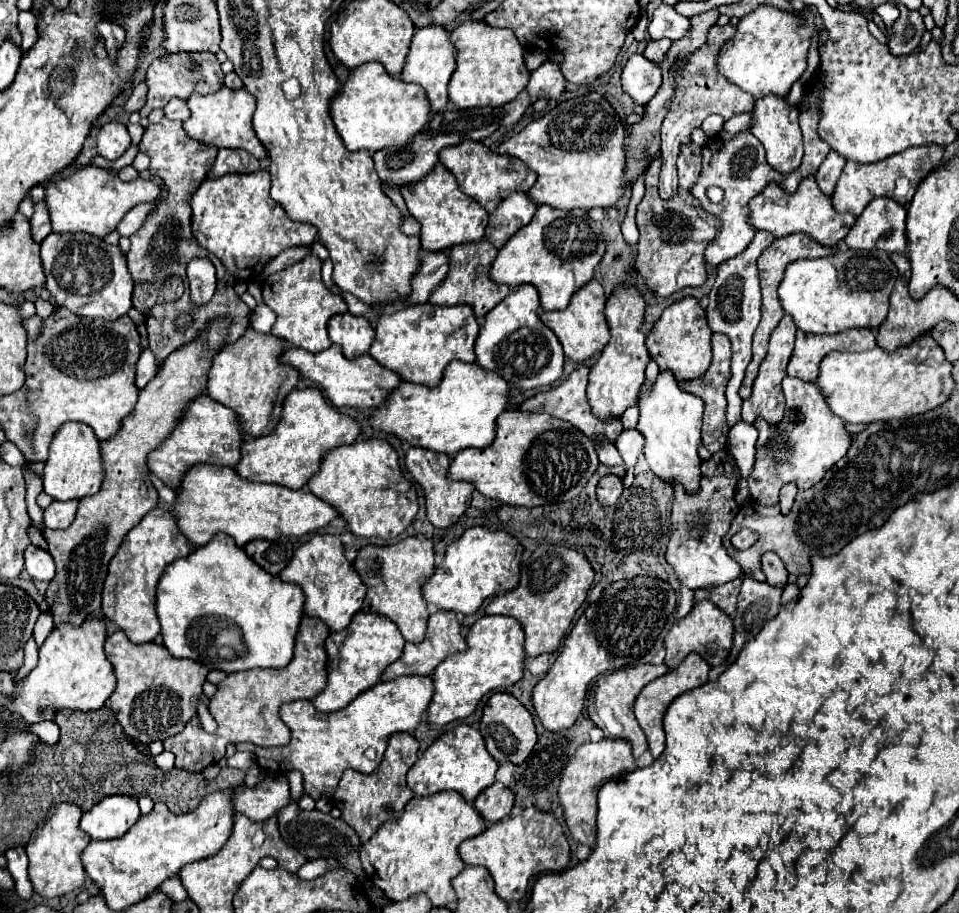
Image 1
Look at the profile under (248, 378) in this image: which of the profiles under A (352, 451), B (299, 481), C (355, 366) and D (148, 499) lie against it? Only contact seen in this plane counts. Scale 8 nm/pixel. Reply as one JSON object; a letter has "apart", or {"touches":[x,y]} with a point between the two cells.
{"A":"apart","B":{"touches":[278,420]},"C":{"touches":[286,364]},"D":{"touches":[210,366]}}

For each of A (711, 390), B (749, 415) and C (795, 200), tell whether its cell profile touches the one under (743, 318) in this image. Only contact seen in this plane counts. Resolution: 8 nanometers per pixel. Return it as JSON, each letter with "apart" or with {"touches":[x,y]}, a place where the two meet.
{"A":{"touches":[729,377]},"B":{"touches":[740,409]},"C":{"touches":[767,231]}}

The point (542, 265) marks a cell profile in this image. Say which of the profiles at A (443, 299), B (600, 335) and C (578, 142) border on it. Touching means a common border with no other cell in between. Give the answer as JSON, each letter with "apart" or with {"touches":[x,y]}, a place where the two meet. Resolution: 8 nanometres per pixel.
{"A":{"touches":[490,276]},"B":{"touches":[570,298]},"C":{"touches":[562,209]}}

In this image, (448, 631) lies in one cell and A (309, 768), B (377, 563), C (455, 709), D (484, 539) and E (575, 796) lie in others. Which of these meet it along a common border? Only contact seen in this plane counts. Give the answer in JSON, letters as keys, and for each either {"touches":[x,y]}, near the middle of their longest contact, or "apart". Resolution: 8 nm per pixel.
{"A":{"touches":[405,675]},"B":{"touches":[425,631]},"C":{"touches":[450,654]},"D":{"touches":[446,610]},"E":"apart"}

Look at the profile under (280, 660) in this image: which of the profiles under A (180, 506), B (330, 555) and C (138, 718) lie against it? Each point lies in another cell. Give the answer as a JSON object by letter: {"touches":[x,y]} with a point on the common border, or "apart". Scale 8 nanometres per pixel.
{"A":{"touches":[217,534]},"B":{"touches":[300,589]},"C":{"touches":[185,657]}}

